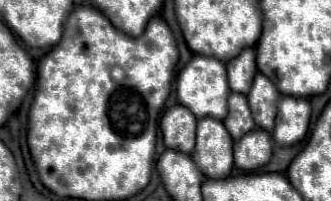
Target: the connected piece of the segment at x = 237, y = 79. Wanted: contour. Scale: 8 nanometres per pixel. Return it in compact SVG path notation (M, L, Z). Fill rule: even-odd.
M246 48L240 52L240 56L226 62L228 68L228 84L232 92L248 94L248 88L252 86L252 80L256 76L256 52L254 48Z

